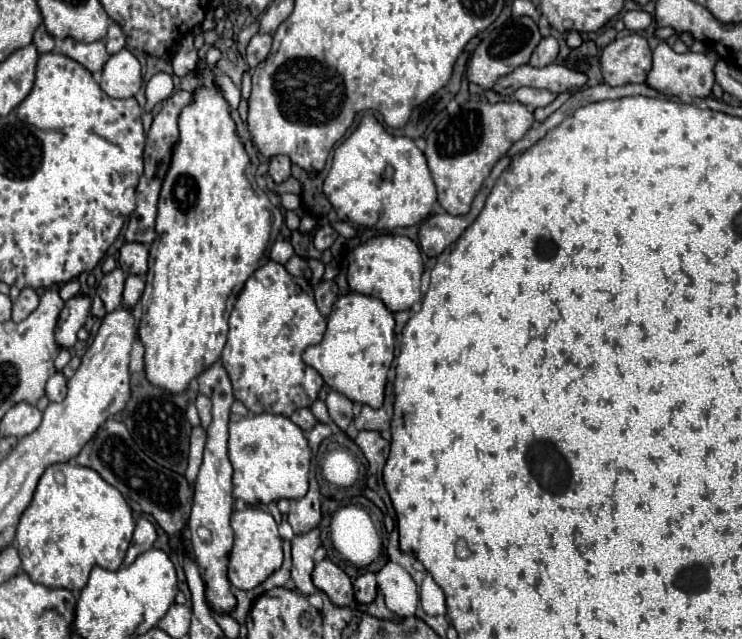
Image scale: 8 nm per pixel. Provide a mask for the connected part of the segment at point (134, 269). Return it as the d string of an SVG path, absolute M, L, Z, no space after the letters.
M126 243L120 249L118 263L126 275L146 275L146 271L148 271L148 247L140 245L140 243Z

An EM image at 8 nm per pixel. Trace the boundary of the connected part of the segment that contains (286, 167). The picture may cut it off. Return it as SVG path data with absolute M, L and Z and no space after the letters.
M276 155L270 159L270 177L274 179L274 183L282 183L290 177L290 165L290 159L284 155Z

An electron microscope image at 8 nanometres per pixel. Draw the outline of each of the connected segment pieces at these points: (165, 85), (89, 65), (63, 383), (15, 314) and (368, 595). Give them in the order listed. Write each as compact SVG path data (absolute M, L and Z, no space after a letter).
M160 72L150 81L148 81L148 85L146 85L146 99L148 99L148 105L150 107L154 107L156 103L160 103L162 100L168 98L172 94L171 87L172 76Z
M64 39L62 43L62 53L74 61L78 61L80 65L84 65L90 73L100 71L106 61L108 61L108 51L104 47L102 41L94 41L94 43L80 43L74 39Z
M56 373L46 383L46 395L50 401L62 401L68 391L68 379L62 373Z
M30 287L22 289L20 297L16 299L14 307L12 307L12 321L22 321L24 317L28 317L28 313L32 313L38 305L38 293Z
M364 573L354 581L354 593L358 603L372 603L378 593L376 585L376 575L374 573Z

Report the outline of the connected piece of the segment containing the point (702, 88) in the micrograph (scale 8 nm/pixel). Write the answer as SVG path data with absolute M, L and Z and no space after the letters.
M660 41L660 45L654 49L654 65L652 71L646 77L646 85L656 89L662 95L690 95L690 97L708 97L712 93L714 85L714 67L718 63L718 55L708 49L704 53L676 53L666 41Z

